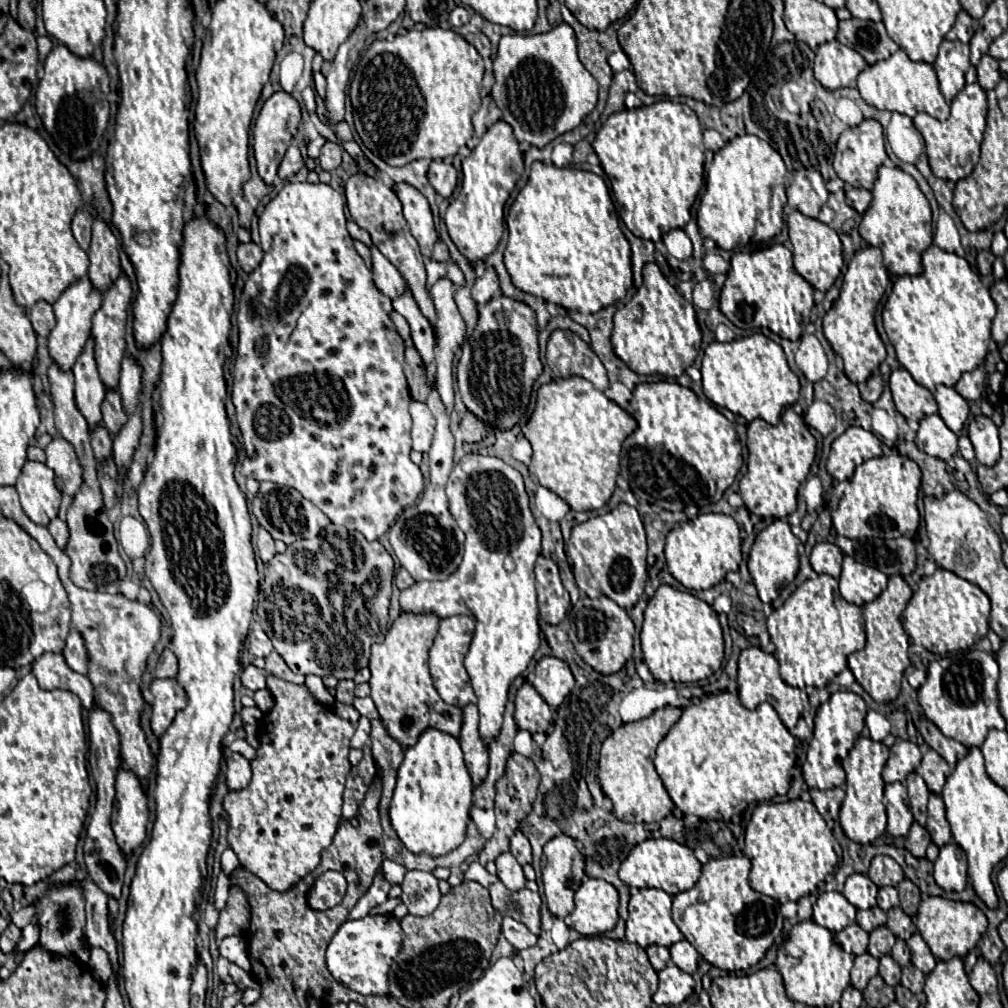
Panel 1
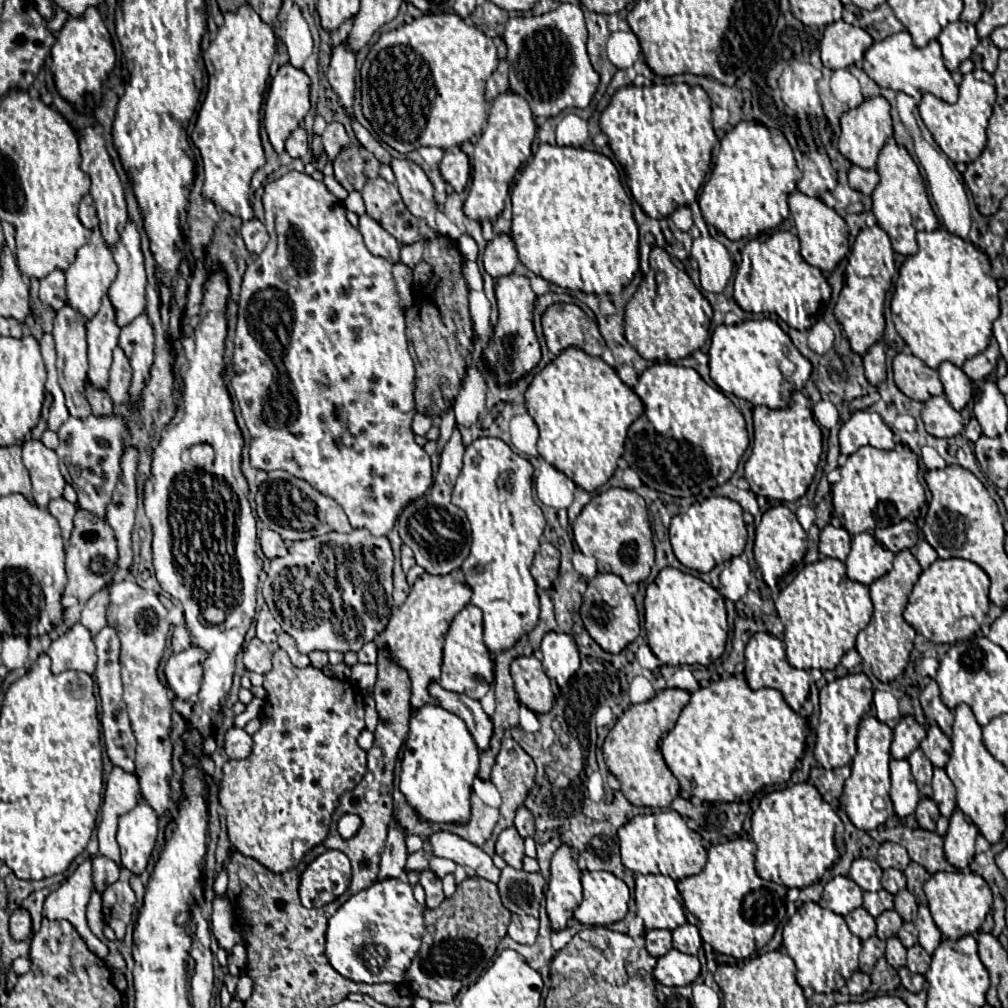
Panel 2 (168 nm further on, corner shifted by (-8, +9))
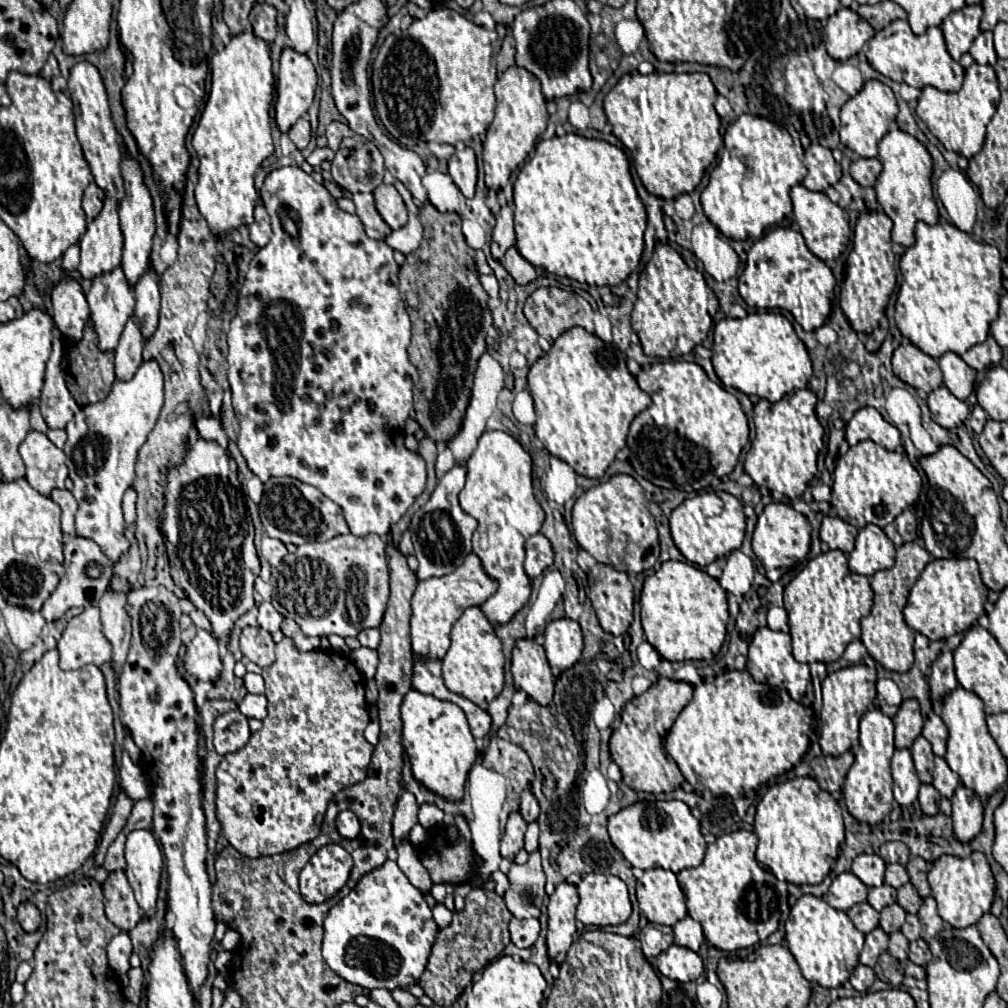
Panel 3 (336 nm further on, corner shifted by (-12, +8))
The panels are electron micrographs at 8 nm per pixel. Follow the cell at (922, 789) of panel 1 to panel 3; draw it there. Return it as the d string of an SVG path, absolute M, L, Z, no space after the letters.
M918 735L916 741L912 743L910 751L912 751L914 765L916 765L916 771L918 771L920 781L922 781L922 783L932 783L932 773L934 773L934 753L932 753L930 743L928 743L922 735Z

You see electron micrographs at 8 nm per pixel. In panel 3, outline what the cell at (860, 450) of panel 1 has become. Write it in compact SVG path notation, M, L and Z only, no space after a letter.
M862 407L854 413L850 423L846 425L846 439L850 445L870 439L888 451L896 451L896 447L902 443L898 429L892 423L884 421L874 407Z

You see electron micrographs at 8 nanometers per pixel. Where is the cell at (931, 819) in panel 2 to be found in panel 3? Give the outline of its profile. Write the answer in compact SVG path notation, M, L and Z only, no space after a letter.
M922 785L920 787L920 795L918 795L918 801L920 801L920 807L924 811L924 815L936 815L940 809L940 793L932 787L932 785Z

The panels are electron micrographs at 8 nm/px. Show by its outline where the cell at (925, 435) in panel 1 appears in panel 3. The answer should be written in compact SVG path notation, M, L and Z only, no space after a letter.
M940 385L928 395L928 407L930 407L932 419L946 429L954 429L962 425L970 413L968 405L956 399L944 385Z

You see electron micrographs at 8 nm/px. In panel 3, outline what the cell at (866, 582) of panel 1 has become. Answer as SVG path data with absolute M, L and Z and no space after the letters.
M868 525L860 529L856 537L856 547L848 555L850 569L860 575L874 575L880 569L890 569L894 565L896 547L884 535L884 531L876 525Z

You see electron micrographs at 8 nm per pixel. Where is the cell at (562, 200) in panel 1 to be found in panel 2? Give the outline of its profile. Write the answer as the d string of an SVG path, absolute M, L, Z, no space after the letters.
M540 144L538 152L534 154L532 162L522 170L522 176L518 178L518 182L512 188L512 210L514 210L514 218L512 218L512 240L516 244L518 250L518 258L520 262L532 270L536 276L562 286L562 288L570 288L570 290L580 290L584 294L620 294L634 278L636 270L638 270L638 226L634 222L632 216L632 200L628 198L628 194L622 188L620 182L620 174L616 170L616 166L612 164L610 158L592 152L592 150L582 150L582 148L570 148L570 146L550 146L550 144Z

